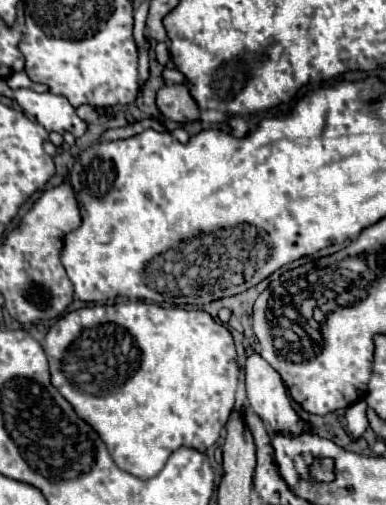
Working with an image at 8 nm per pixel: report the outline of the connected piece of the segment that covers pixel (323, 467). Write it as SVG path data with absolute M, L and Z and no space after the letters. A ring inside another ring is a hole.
M316 457L310 465L310 475L316 481L334 481L334 459L330 457Z

